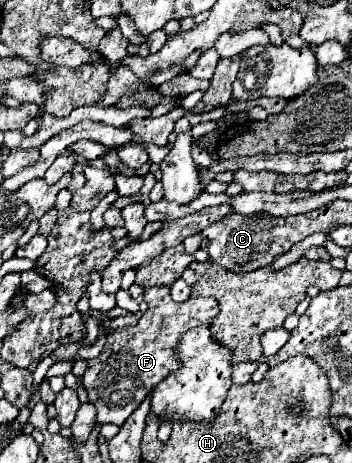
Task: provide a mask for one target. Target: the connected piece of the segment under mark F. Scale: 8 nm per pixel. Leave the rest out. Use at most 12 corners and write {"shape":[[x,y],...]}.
{"shape":[[149,287],[135,327],[109,333],[83,387],[97,423],[123,425],[181,367],[181,335],[215,297]]}

